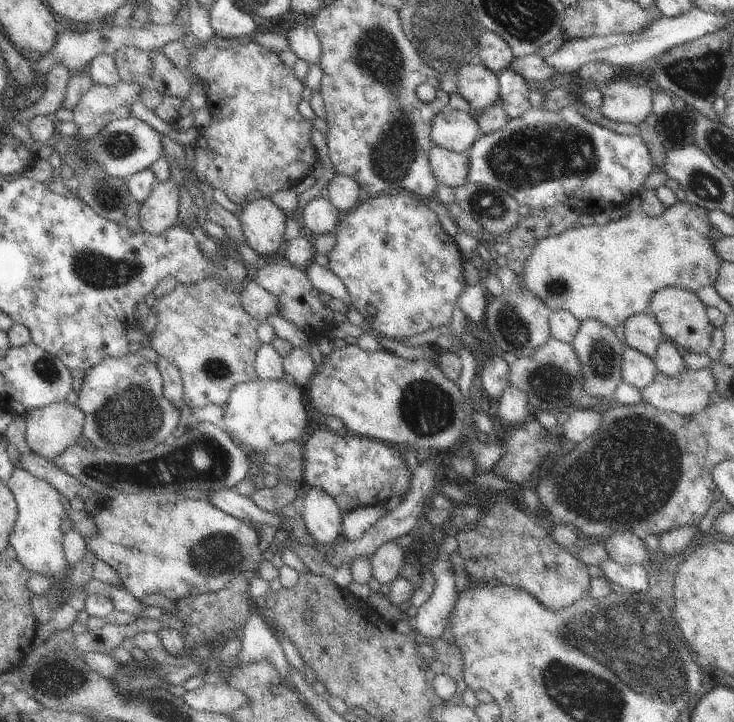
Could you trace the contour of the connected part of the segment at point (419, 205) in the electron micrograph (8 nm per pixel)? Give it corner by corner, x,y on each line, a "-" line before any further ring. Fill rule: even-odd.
407,192
383,193
344,214
337,224
335,247
327,253
330,270
346,285
351,304
376,330
377,334
400,341
418,336
442,324
449,326
452,312
457,308
460,293
468,285
462,275
463,258
454,238
442,229
434,210
-
366,306
376,307
376,317
368,315

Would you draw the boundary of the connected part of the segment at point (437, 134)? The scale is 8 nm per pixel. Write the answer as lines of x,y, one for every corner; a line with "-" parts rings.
443,108
432,120
431,141
434,145
457,153
468,153
479,137
479,126
474,113

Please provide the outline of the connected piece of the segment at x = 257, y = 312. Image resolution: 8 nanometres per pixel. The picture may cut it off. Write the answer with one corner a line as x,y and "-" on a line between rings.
254,279
248,282
247,287
241,294
242,306
246,312
259,320
260,323
265,322
268,316
279,314
279,300
271,292
263,289

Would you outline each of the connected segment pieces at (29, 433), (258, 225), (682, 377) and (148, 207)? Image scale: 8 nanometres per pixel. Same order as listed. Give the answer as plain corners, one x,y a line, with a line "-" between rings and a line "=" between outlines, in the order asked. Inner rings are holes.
66,400
32,410
26,415
25,440
34,454
48,460
79,443
85,414
=
261,197
247,203
239,219
247,246
253,248
264,260
275,258
276,251
284,240
286,213
272,199
=
687,368
675,377
657,372
655,379
641,389
643,402
679,415
696,414
716,398
717,377
712,369
=
167,179
159,182
141,204
139,215
142,231
159,235
176,225
180,197
176,181

